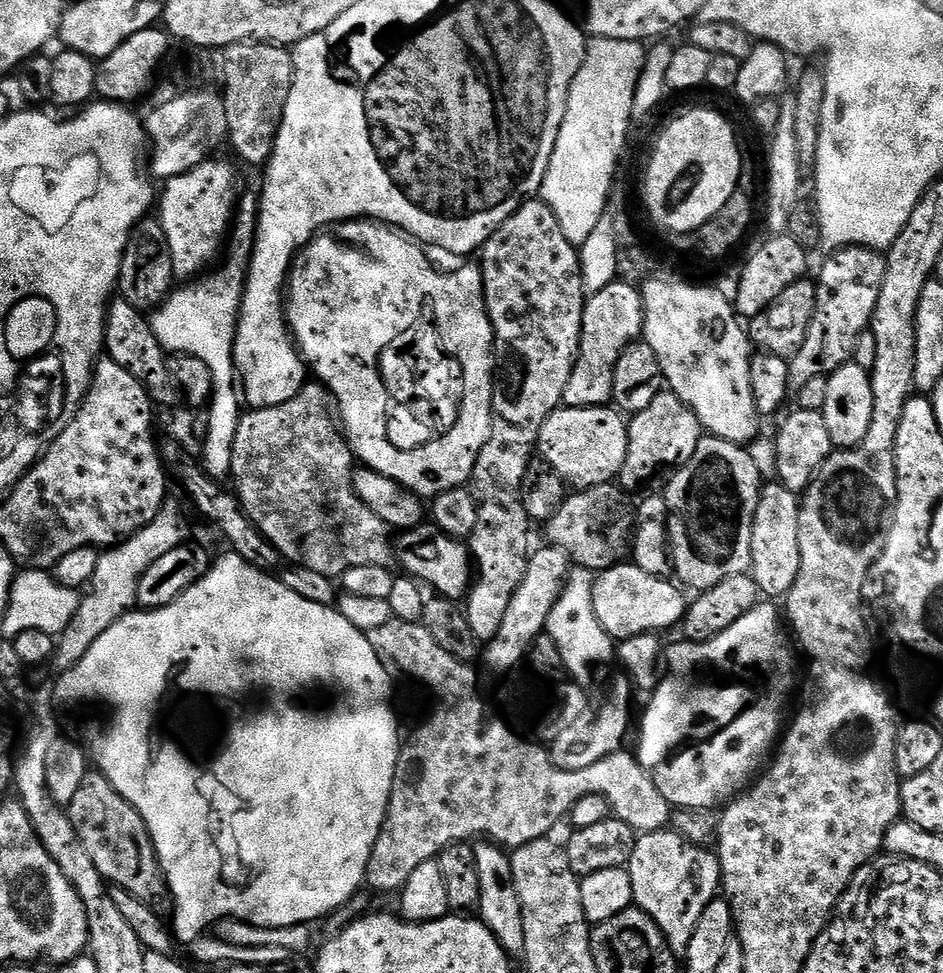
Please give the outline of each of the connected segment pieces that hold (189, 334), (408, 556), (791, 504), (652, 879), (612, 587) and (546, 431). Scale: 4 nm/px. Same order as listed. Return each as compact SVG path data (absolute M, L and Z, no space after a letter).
M252 190L245 196L243 193L239 197L234 227L226 244L228 261L225 262L224 268L217 267L215 271L208 274L213 276L205 275L203 278L193 279L185 283L188 284L185 288L177 287L169 292L167 300L150 316L154 334L165 353L181 352L202 358L202 362L208 368L208 375L212 378L212 399L206 408L208 417L206 443L208 445L204 448L202 467L213 478L227 477L232 471L234 434L238 434L238 422L242 415L242 407L240 408L242 396L238 391L238 377L232 361L232 351L236 341L236 323L240 317L240 303L244 297L244 277L251 256L258 207L257 191Z
M424 522L414 528L401 531L400 541L395 541L396 560L407 575L421 585L433 588L433 593L453 602L459 601L470 586L470 553L463 539L447 536L431 523Z
M768 482L760 489L758 510L754 514L754 526L750 534L752 566L750 574L765 597L787 597L794 586L794 578L800 565L798 550L798 522L800 521L800 500L797 493L786 490L779 482Z
M675 830L646 832L637 839L626 869L633 884L635 907L654 918L670 951L684 953L702 910L721 891L719 855L711 847L692 844Z
M621 562L599 573L595 577L592 594L593 614L601 630L616 642L660 634L663 628L672 628L675 624L677 627L686 611L685 593L671 579L646 574L646 570L634 562Z
M615 407L555 408L542 422L538 441L538 456L552 471L563 478L569 489L593 488L599 484L611 484L626 462L628 425L625 417Z

